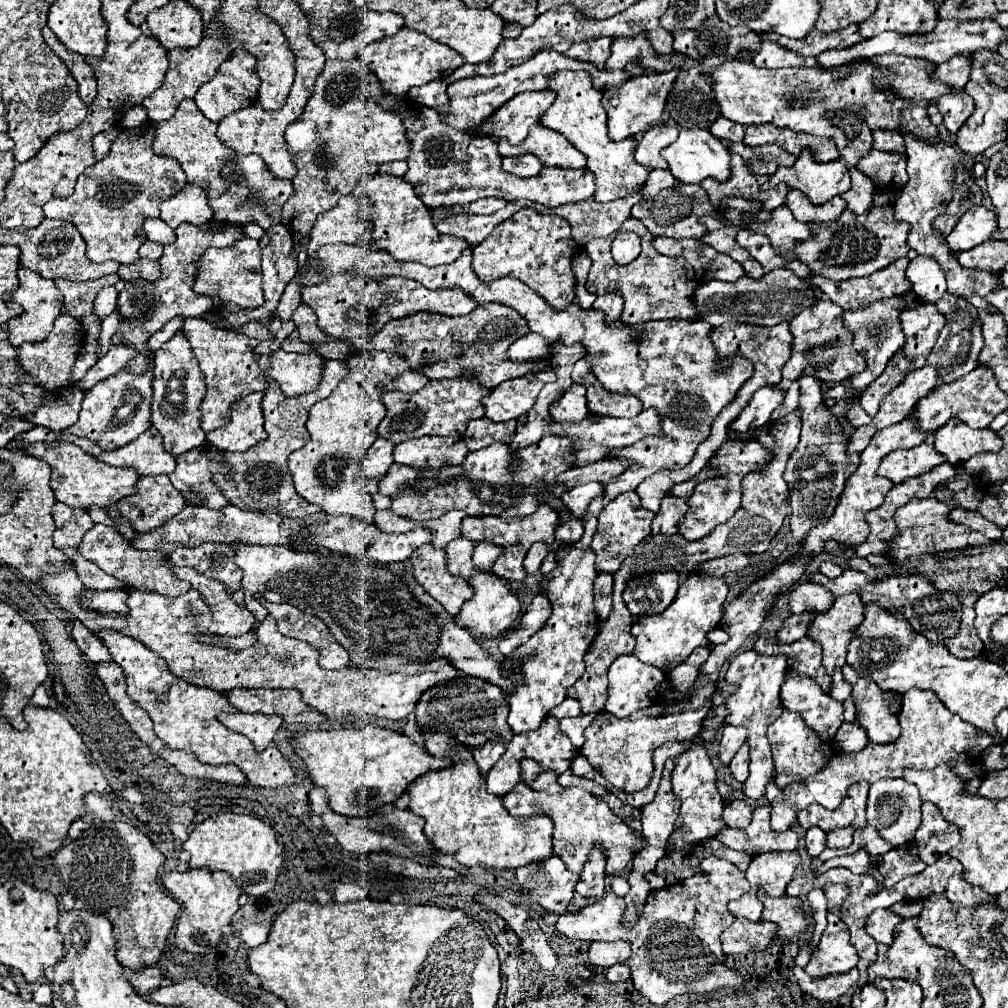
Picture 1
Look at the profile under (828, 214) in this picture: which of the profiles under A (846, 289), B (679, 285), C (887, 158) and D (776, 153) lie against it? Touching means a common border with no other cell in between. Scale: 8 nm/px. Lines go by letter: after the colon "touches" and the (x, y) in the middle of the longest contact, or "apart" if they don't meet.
A: apart
B: apart
C: apart
D: apart

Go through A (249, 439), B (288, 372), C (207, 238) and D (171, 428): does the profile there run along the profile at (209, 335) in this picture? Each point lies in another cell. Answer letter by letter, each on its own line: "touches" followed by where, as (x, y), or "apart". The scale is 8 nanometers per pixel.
A: touches (230, 408)
B: touches (260, 368)
C: touches (193, 316)
D: touches (203, 378)

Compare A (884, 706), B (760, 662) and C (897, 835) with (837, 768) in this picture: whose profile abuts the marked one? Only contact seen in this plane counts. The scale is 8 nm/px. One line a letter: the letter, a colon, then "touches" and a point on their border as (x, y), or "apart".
A: touches (893, 741)
B: touches (766, 785)
C: touches (884, 778)

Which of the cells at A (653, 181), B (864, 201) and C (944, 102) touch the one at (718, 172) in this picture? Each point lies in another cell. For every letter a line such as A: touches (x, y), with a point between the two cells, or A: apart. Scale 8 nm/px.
A: touches (674, 175)
B: apart
C: apart

